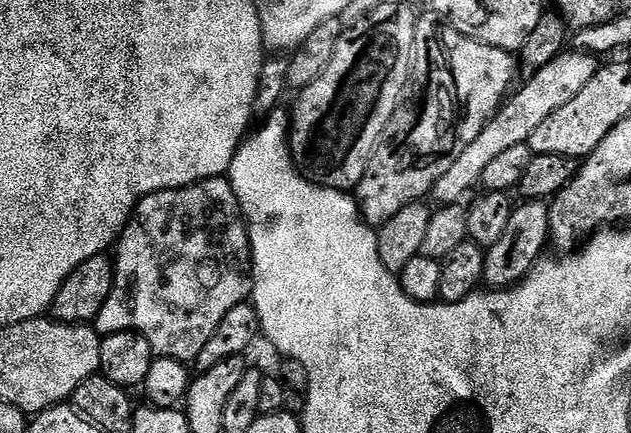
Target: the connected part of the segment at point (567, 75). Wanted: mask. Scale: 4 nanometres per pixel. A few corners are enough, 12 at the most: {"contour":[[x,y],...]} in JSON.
{"contour":[[563,52],[525,79],[460,160],[435,203],[461,203],[484,168],[596,76],[595,55]]}

